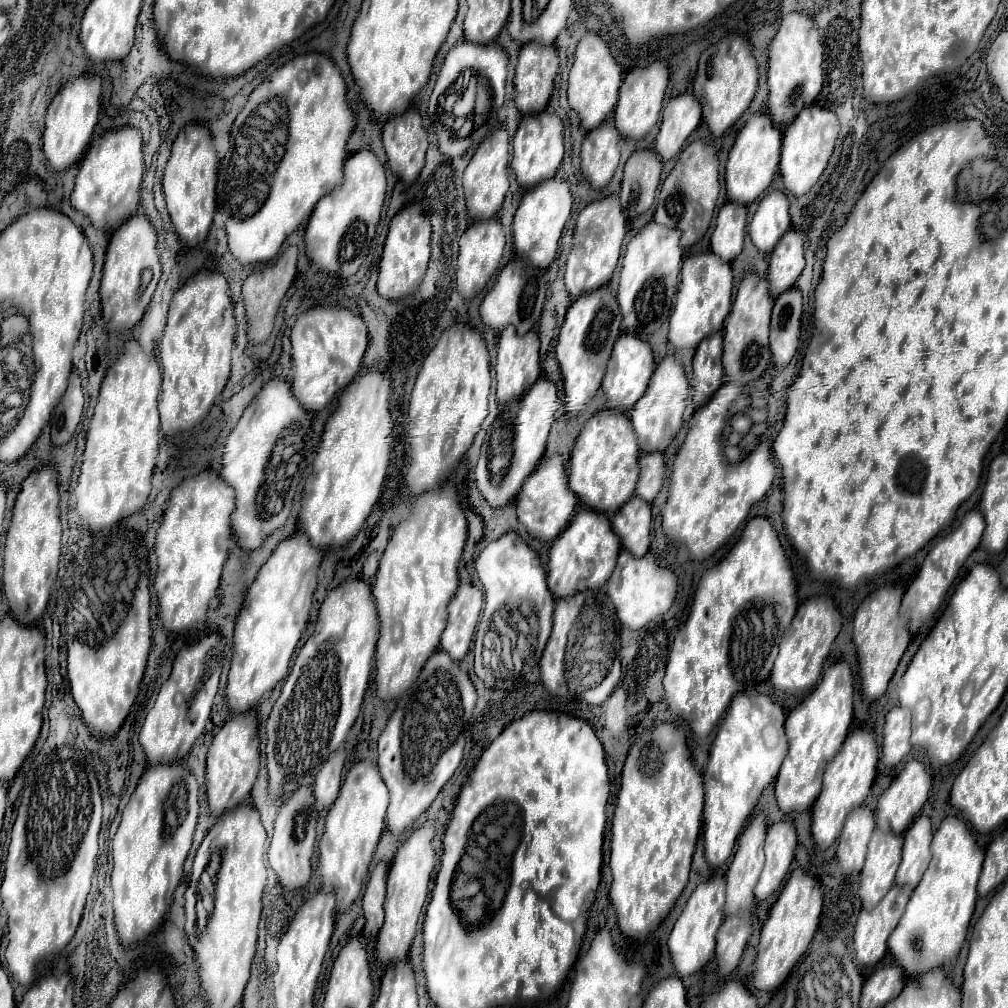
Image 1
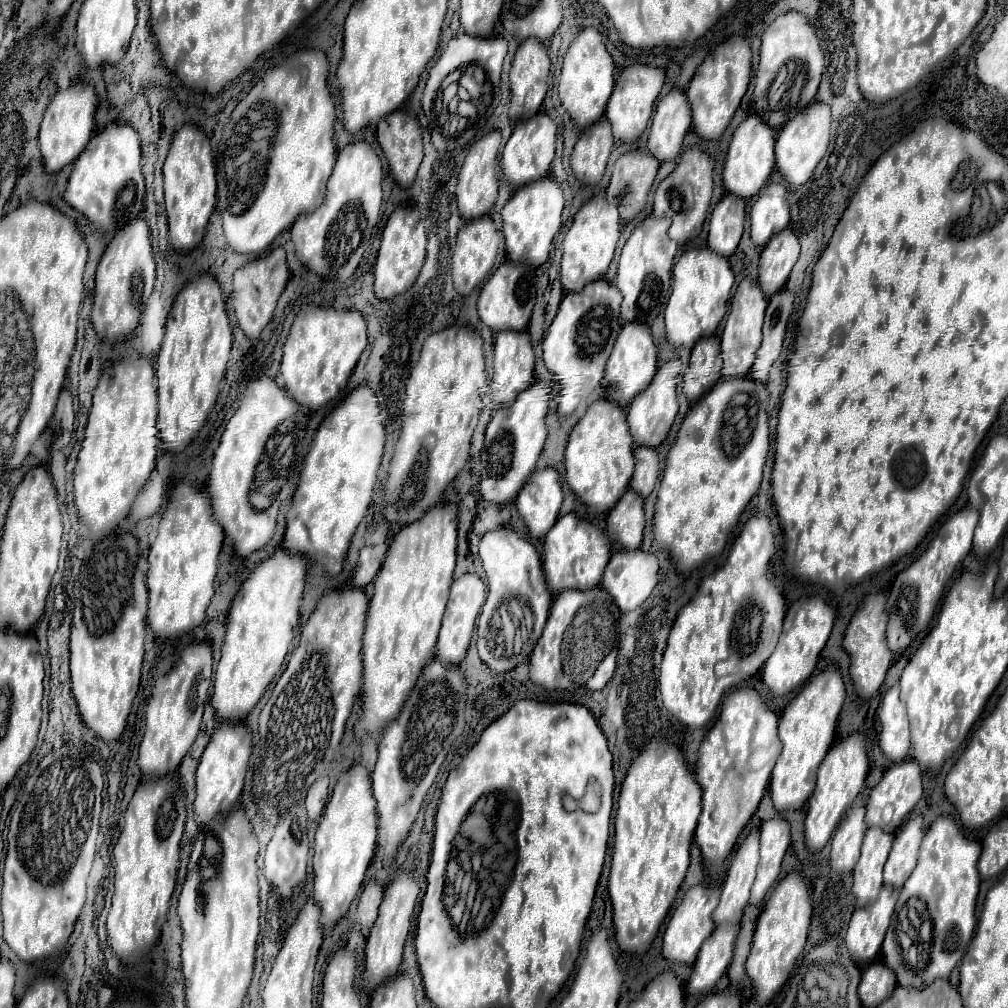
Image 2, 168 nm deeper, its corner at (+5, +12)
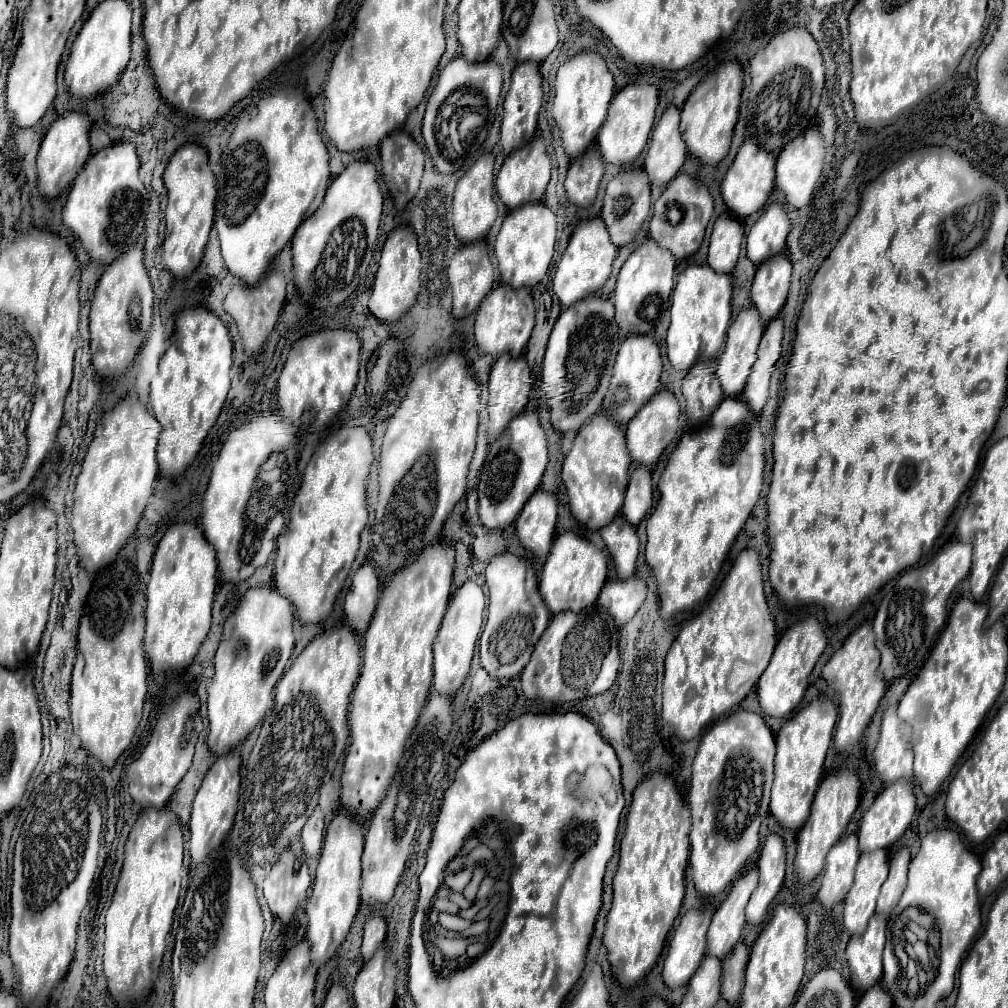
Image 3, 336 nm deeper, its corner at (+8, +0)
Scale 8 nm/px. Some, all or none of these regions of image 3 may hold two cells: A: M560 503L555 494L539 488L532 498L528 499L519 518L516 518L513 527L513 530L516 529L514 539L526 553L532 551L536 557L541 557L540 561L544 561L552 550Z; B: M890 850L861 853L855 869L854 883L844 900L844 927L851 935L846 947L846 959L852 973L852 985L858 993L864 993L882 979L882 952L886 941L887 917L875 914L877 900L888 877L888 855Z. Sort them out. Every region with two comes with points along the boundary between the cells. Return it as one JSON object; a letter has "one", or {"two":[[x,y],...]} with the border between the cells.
{"A":"one","B":{"two":[[875,914],[867,922],[865,929],[860,934],[851,936]]}}

